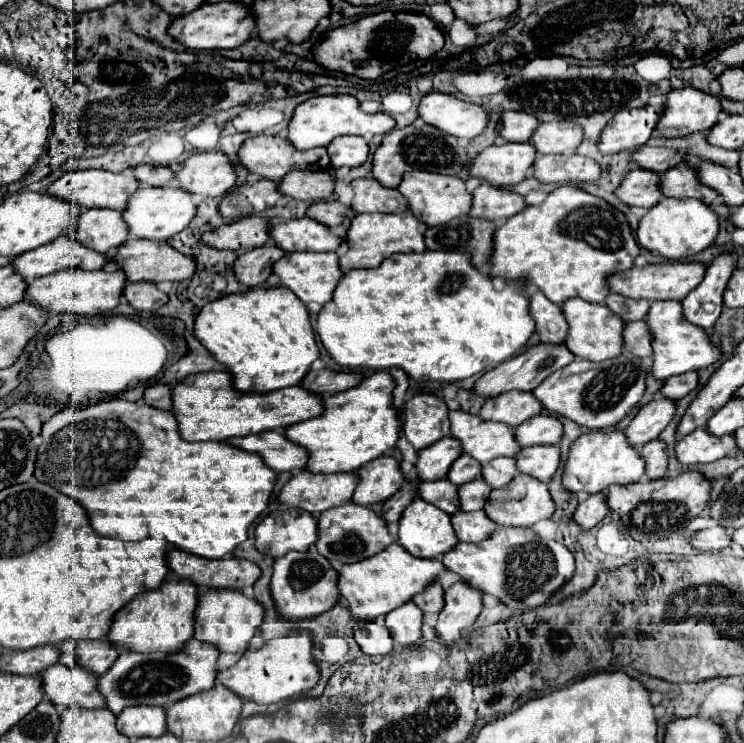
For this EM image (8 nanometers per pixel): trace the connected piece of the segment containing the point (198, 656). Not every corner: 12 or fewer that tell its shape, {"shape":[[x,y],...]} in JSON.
{"shape":[[123,651],[99,679],[107,709],[169,707],[209,691],[219,651]]}

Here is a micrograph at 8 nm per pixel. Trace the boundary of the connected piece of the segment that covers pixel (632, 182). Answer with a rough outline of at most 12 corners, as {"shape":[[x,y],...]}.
{"shape":[[629,171],[617,189],[631,207],[653,207],[659,173]]}

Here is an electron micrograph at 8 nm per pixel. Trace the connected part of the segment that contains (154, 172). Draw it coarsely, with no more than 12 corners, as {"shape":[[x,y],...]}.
{"shape":[[137,165],[135,177],[143,185],[173,183],[173,171],[161,165]]}

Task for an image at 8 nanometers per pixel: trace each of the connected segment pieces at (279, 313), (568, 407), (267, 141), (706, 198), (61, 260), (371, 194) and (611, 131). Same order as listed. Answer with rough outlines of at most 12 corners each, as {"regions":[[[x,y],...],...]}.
{"regions":[[[287,287],[207,303],[195,335],[239,391],[299,385],[319,357]],[[575,359],[533,395],[589,429],[625,419],[651,359]],[[249,137],[241,163],[279,181],[293,169],[327,169],[327,149],[295,151],[287,137]],[[687,163],[661,175],[667,197],[695,197],[707,205],[721,197],[703,187]],[[67,235],[13,259],[27,279],[63,269],[103,269],[111,255]],[[375,177],[355,179],[357,213],[405,213],[397,189]],[[661,107],[615,113],[601,153],[637,149],[651,139]]]}

